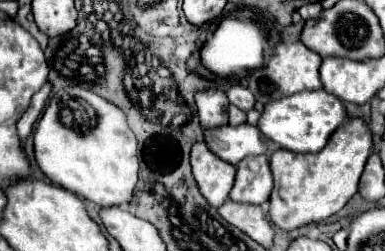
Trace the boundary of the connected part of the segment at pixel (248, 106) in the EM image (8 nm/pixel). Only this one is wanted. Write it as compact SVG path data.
M234 85L234 87L230 87L230 89L226 91L226 95L228 95L230 103L236 105L236 107L240 107L242 111L252 111L254 105L256 105L254 95L252 95L246 87L242 87L242 85Z

